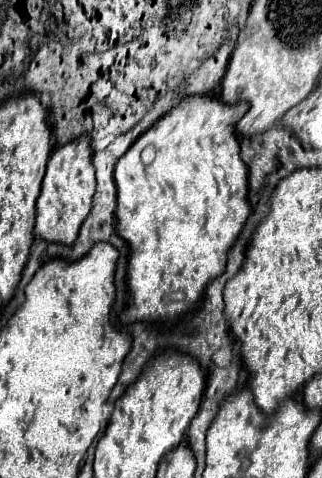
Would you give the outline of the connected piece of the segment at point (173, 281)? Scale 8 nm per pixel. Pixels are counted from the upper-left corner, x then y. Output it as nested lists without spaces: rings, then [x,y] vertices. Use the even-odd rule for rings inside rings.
[[[194,96],[194,98],[182,98],[182,102],[178,106],[174,106],[168,114],[164,114],[154,126],[150,126],[150,130],[146,134],[140,134],[138,140],[134,142],[134,146],[130,146],[130,150],[118,160],[116,168],[114,168],[114,180],[116,180],[116,196],[118,196],[118,206],[116,206],[116,226],[118,226],[118,234],[130,244],[130,262],[128,262],[128,288],[130,288],[130,296],[128,296],[128,310],[120,316],[122,322],[140,322],[140,320],[156,320],[156,318],[176,318],[184,312],[188,312],[190,308],[194,308],[204,292],[206,286],[212,282],[212,278],[218,278],[218,274],[222,274],[224,270],[224,262],[226,262],[226,252],[230,250],[230,246],[234,244],[234,240],[238,238],[248,214],[250,214],[250,206],[248,206],[248,168],[240,158],[240,146],[238,146],[238,138],[236,138],[236,124],[238,120],[246,114],[246,102],[236,102],[236,104],[228,104],[222,102],[214,96]],[[152,146],[156,150],[154,160],[150,164],[142,162],[142,152]]]

